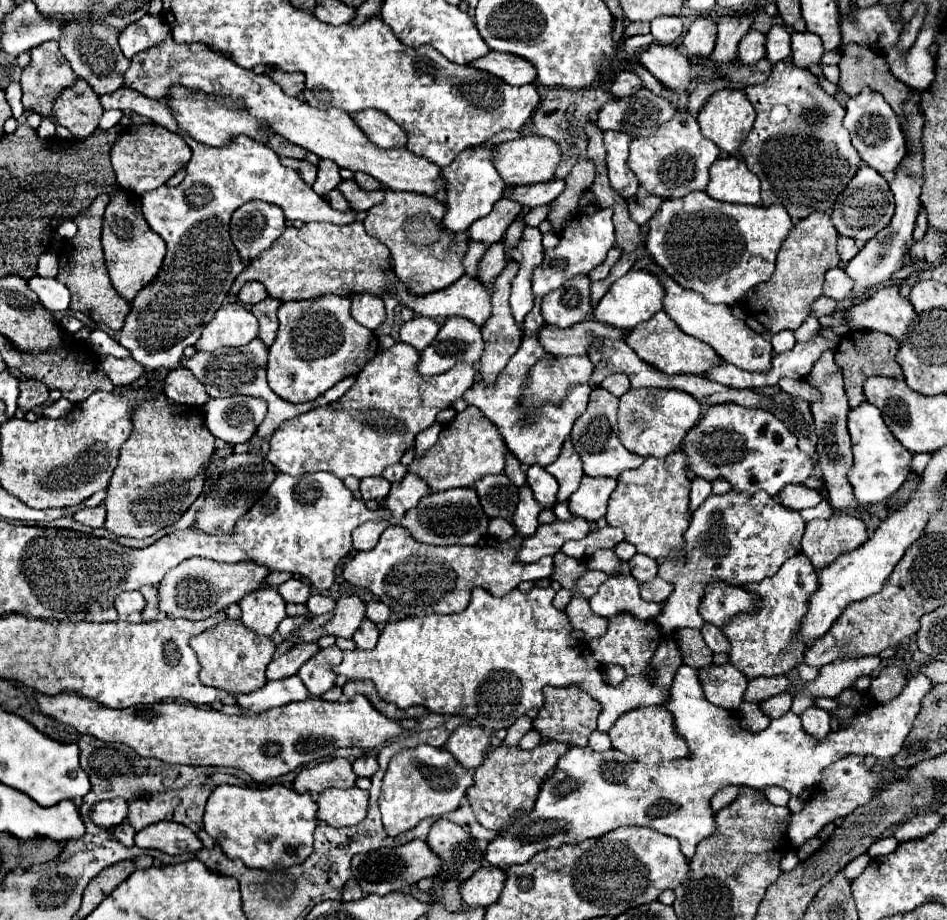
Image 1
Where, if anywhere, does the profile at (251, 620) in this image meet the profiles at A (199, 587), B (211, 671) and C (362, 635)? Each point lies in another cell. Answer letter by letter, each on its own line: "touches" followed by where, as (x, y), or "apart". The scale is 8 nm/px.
A: touches (249, 592)
B: touches (253, 630)
C: apart

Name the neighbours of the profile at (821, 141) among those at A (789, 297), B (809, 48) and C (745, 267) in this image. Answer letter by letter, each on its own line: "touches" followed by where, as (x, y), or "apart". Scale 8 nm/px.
A: touches (813, 212)
B: touches (799, 66)
C: touches (783, 206)

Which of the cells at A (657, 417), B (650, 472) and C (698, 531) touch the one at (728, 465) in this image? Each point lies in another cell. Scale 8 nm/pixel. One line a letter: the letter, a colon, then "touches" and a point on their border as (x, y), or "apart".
A: touches (687, 431)
B: touches (686, 460)
C: touches (752, 494)

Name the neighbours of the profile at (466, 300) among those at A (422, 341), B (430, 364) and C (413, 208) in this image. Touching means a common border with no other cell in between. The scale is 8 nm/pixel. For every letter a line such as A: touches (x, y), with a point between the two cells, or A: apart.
A: touches (425, 316)
B: touches (466, 318)
C: touches (426, 294)

